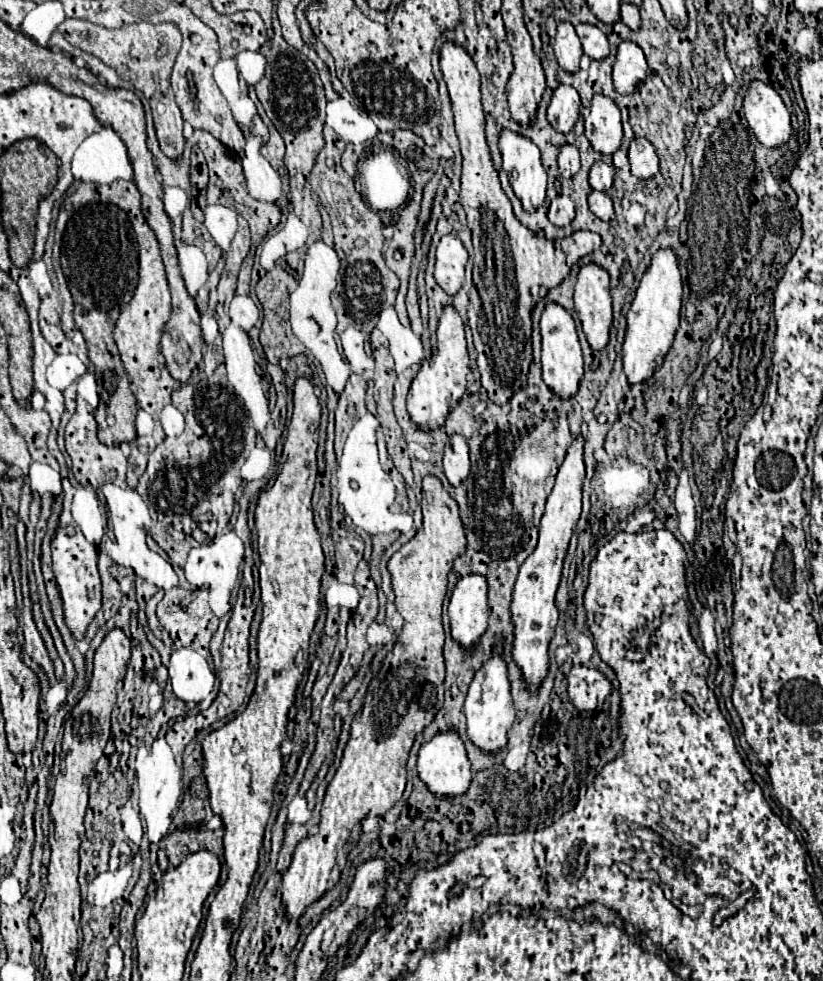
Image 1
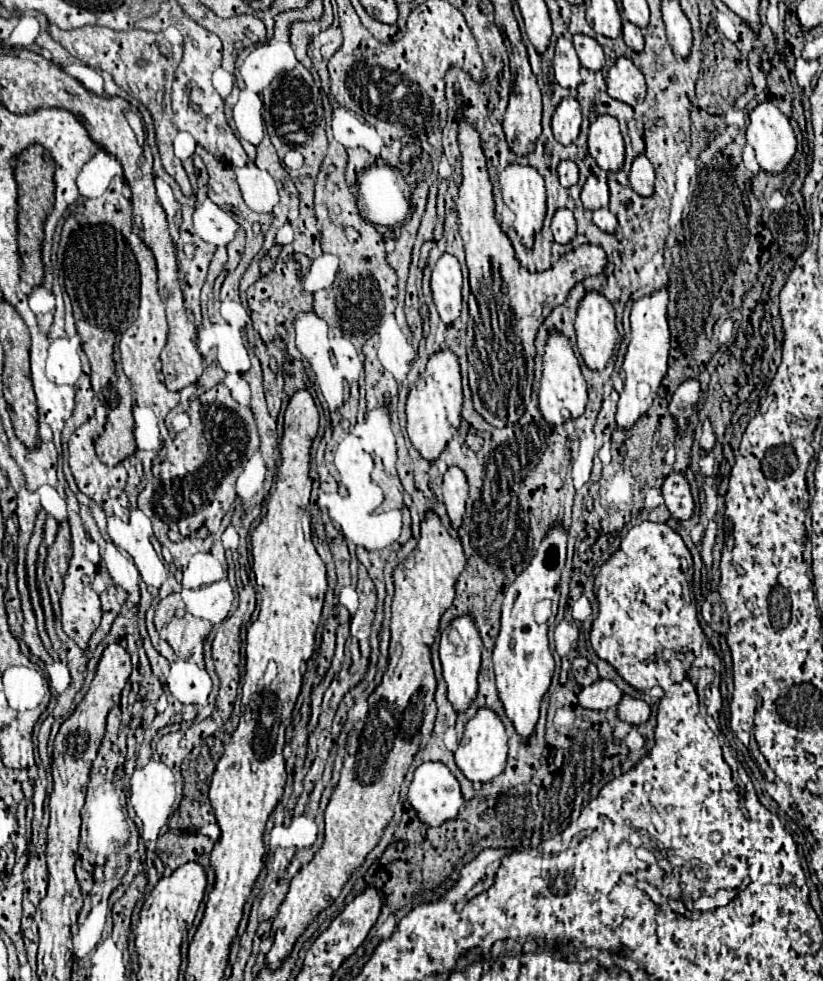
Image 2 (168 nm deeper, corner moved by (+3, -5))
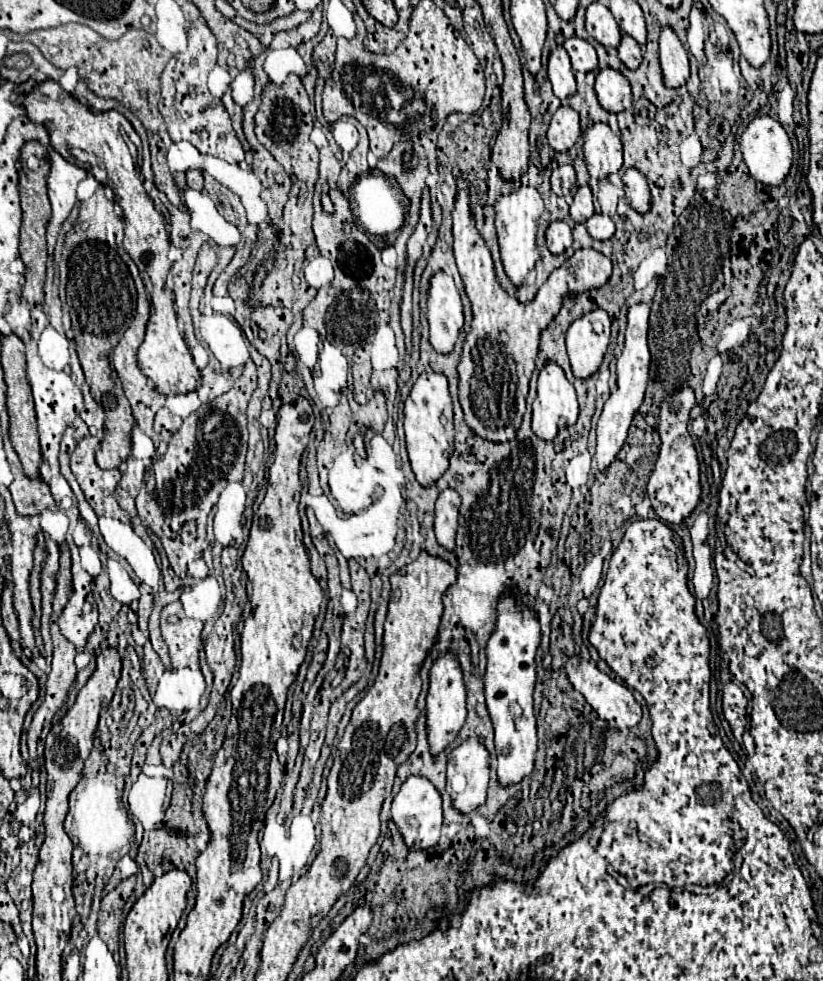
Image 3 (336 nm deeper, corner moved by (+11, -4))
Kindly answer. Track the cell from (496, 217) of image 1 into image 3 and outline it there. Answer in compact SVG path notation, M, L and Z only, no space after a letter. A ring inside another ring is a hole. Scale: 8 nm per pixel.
M464 174L458 176L458 194L454 200L452 220L454 220L452 228L454 256L466 294L472 302L472 316L474 316L458 364L460 404L464 410L466 424L478 436L492 442L512 440L524 416L528 382L534 372L540 332L558 314L564 296L580 294L606 284L606 280L612 274L612 262L604 254L598 254L596 250L578 250L550 274L550 278L540 286L538 294L534 296L534 300L530 300L530 304L522 304L514 296L510 296L496 278L490 248L476 230L470 206L470 184ZM480 366L486 382L480 382Z

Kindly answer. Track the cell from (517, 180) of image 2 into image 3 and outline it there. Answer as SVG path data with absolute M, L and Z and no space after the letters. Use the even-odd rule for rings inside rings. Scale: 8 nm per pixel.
M520 184L510 194L500 194L498 202L494 204L494 210L496 210L496 232L498 232L498 244L500 244L500 256L504 262L504 270L510 276L510 280L516 286L520 286L526 274L534 268L534 262L538 258L536 230L538 230L538 218L544 210L544 202L534 186Z

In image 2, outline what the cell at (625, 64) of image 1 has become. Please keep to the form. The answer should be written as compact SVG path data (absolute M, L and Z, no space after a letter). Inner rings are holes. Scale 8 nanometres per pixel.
M620 57L616 65L608 71L606 85L608 85L608 95L616 101L622 101L628 105L638 105L644 101L644 95L646 95L644 75L626 57Z

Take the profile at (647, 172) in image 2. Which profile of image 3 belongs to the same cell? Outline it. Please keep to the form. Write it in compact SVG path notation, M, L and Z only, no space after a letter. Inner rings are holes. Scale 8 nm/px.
M628 168L622 174L622 182L624 182L624 190L626 190L626 200L630 202L630 206L638 212L648 212L650 208L650 190L646 184L646 178L642 172L638 172L636 168Z

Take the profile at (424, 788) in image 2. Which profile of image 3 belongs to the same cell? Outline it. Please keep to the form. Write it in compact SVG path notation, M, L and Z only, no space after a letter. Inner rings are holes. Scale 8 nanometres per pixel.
M410 776L400 792L396 794L394 802L392 802L392 820L396 822L396 826L400 828L406 844L410 848L432 848L438 844L440 838L440 828L444 822L442 816L442 796L438 792L438 788L422 776Z

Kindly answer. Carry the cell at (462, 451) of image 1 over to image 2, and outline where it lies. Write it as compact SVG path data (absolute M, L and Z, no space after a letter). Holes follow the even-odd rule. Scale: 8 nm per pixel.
M450 467L444 475L444 505L454 529L462 525L464 505L468 499L468 481L458 467Z

